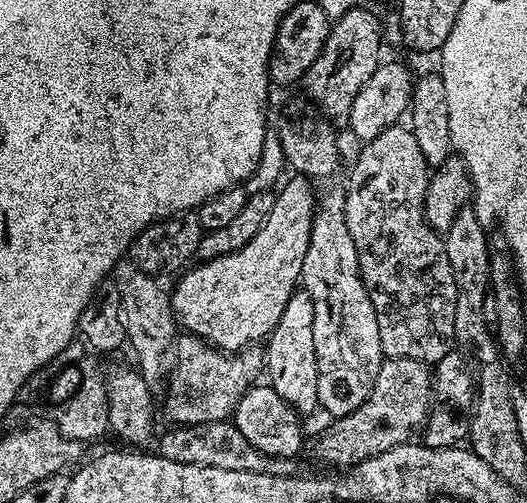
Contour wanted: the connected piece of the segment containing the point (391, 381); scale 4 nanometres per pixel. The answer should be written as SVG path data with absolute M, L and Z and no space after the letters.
M386 357L380 365L380 373L364 401L352 413L335 418L331 427L326 427L318 435L314 443L314 455L330 469L349 469L360 461L368 461L368 457L376 457L380 453L388 453L401 443L411 442L415 438L414 430L425 424L426 416L432 406L432 367L427 360L412 357Z

